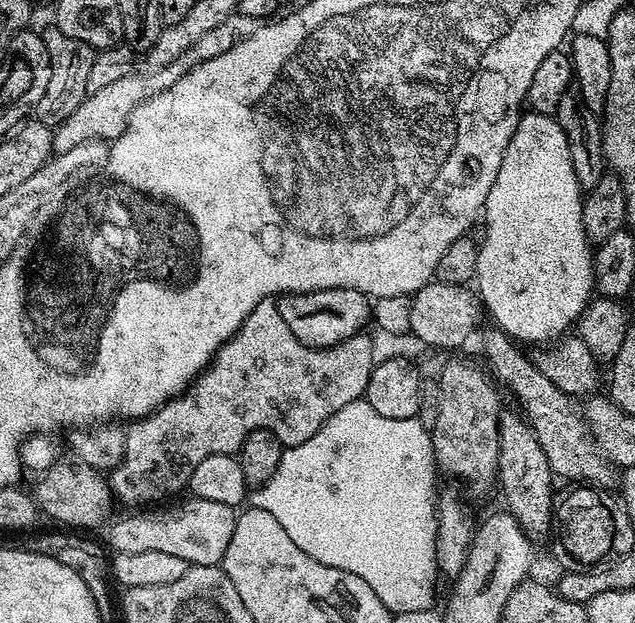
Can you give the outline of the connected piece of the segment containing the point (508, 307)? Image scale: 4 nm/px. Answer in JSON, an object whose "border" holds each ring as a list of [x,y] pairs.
{"border":[[[531,110],[519,115],[518,125],[512,134],[512,142],[508,142],[508,146],[504,150],[504,162],[500,162],[500,174],[496,174],[496,182],[492,182],[492,190],[488,190],[488,198],[484,209],[486,236],[481,240],[478,250],[478,274],[476,277],[476,285],[478,284],[476,292],[480,297],[483,309],[488,313],[488,316],[494,319],[491,321],[515,342],[521,342],[523,345],[538,344],[534,346],[542,346],[547,342],[559,339],[563,334],[571,331],[578,315],[586,309],[586,305],[592,299],[592,293],[595,291],[594,258],[592,244],[591,241],[586,239],[586,231],[582,221],[583,199],[584,189],[578,185],[576,170],[572,170],[572,154],[568,154],[568,138],[564,138],[564,130],[559,126],[557,119],[553,115]]]}

